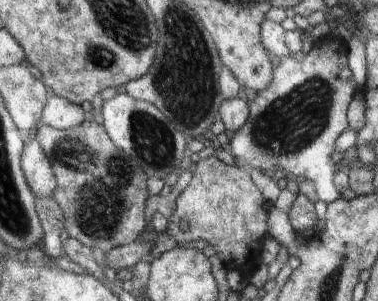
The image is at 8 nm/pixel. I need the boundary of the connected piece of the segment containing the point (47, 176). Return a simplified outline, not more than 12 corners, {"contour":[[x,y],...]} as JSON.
{"contour":[[32,137],[20,165],[33,195],[51,197],[57,178]]}

